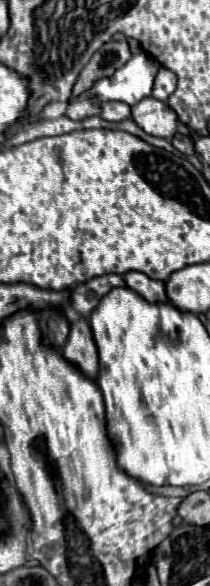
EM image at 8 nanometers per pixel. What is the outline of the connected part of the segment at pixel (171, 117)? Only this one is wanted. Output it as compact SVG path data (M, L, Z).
M145 97L137 105L133 105L131 117L145 133L163 139L173 139L179 127L177 113L167 103L153 97Z

